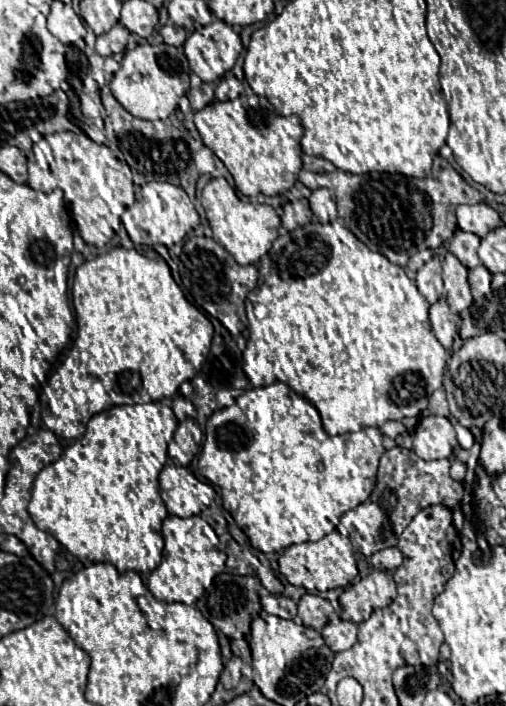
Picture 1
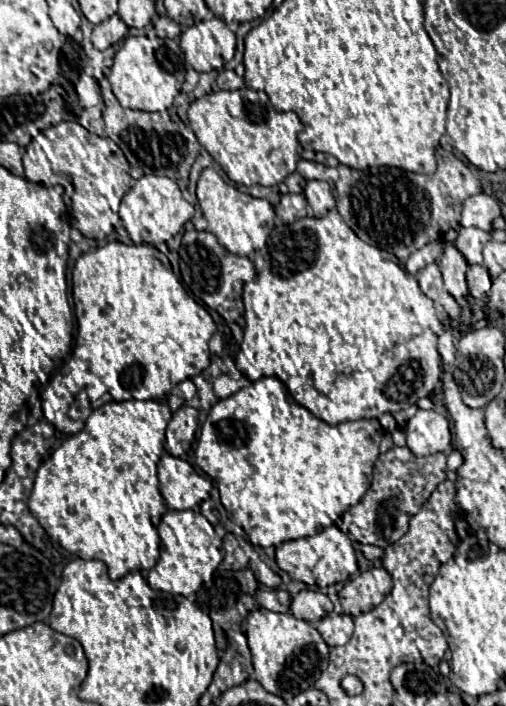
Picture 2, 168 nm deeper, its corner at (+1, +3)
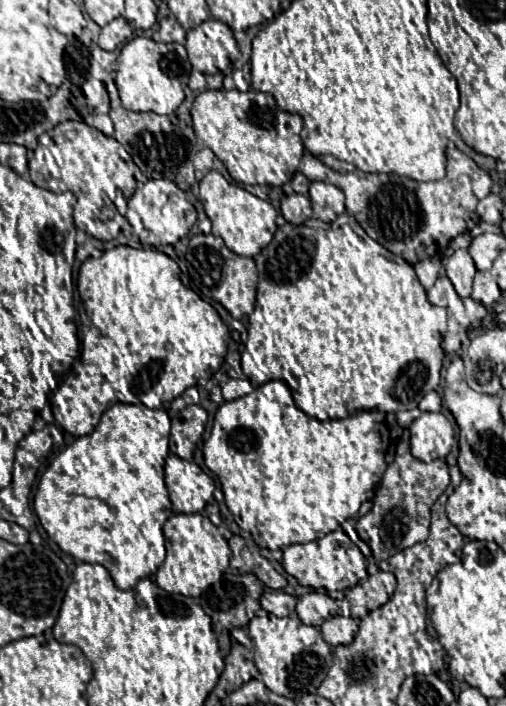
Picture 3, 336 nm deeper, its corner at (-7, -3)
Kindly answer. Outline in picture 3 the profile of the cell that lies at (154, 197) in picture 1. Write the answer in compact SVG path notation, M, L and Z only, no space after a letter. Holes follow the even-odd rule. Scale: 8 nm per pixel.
M150 179L142 185L142 189L136 189L136 193L128 199L128 207L134 209L140 217L144 227L154 233L162 245L174 245L180 241L190 227L196 223L196 209L194 205L186 199L186 193L172 181L168 179Z

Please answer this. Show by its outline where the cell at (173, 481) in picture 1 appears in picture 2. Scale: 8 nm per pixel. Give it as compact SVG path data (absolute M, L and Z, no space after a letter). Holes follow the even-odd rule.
M168 453L160 457L158 479L160 493L170 509L194 509L210 497L212 481L208 477L200 477L188 461Z

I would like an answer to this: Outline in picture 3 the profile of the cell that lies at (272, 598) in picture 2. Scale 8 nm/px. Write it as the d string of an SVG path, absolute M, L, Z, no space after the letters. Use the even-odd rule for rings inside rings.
M268 589L260 597L260 605L268 613L272 613L276 617L288 617L294 611L294 607L296 607L296 597L284 593L284 591L272 591L272 589Z

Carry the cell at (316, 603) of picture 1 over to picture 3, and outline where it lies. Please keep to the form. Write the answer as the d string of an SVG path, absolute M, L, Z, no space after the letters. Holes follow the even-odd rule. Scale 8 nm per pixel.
M312 590L308 595L298 599L296 613L304 625L320 627L320 623L324 623L324 619L338 615L338 605L327 594Z

